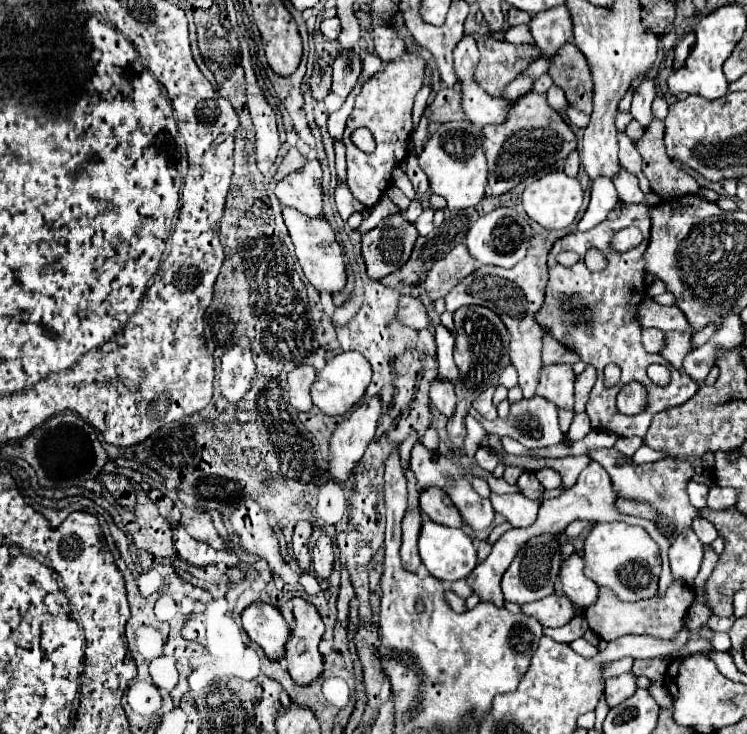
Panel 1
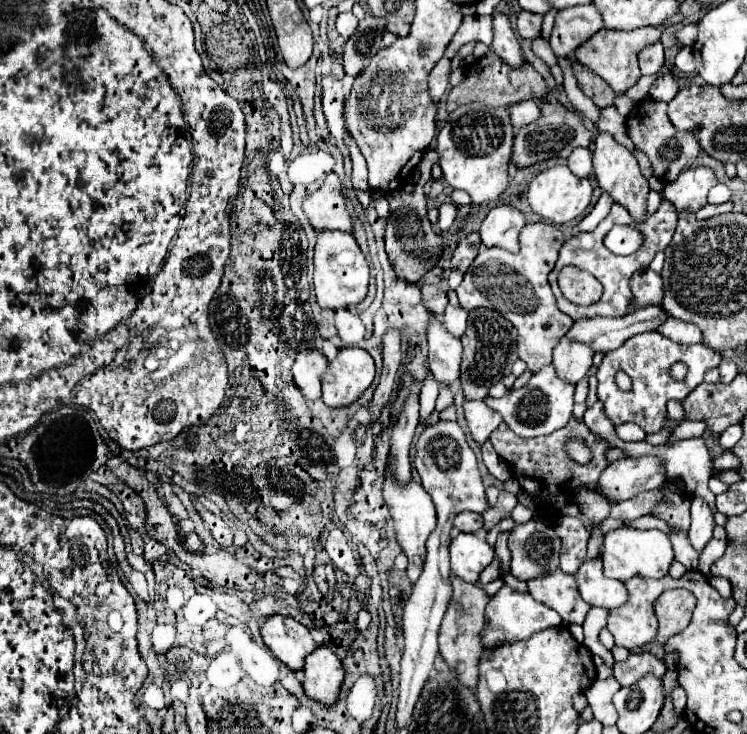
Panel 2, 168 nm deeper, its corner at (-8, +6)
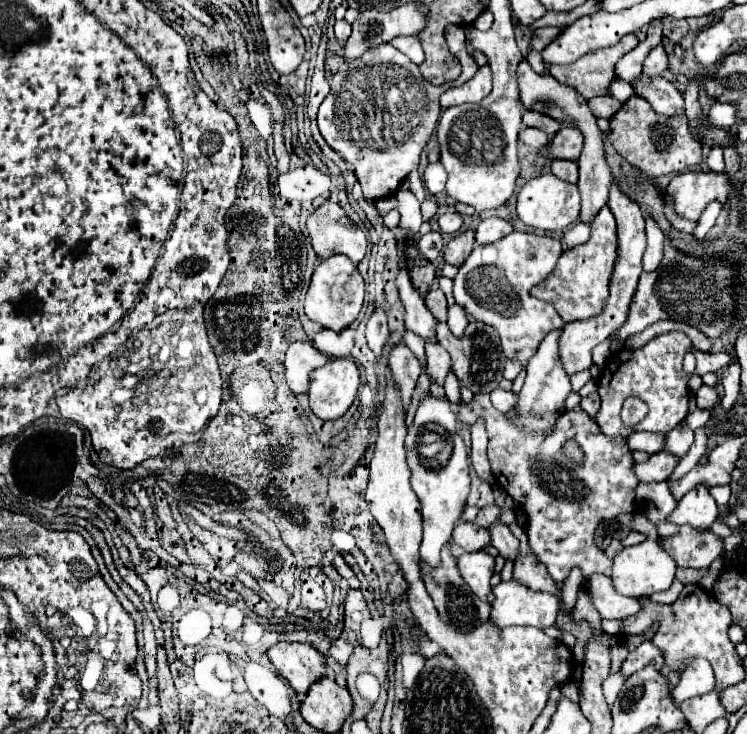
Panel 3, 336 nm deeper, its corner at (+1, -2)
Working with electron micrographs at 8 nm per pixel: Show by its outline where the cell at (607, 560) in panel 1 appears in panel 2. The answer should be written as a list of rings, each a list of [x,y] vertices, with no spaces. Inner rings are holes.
[[[621,525],[619,529],[605,533],[601,547],[601,561],[603,561],[603,573],[609,579],[627,581],[635,575],[643,579],[661,579],[669,571],[669,565],[673,561],[673,549],[669,537],[663,531],[635,529],[631,525]]]

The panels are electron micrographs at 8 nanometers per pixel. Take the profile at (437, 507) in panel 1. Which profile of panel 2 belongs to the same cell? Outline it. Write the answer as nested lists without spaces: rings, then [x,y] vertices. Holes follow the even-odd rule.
[[[461,511],[455,515],[453,519],[453,527],[457,531],[467,531],[467,533],[473,533],[473,531],[479,531],[483,527],[483,517],[479,513],[471,513],[471,511]]]

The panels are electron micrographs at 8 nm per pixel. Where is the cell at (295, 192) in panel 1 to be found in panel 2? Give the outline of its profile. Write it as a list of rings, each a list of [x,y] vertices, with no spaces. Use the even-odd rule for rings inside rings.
[[[329,173],[317,191],[307,193],[303,199],[303,211],[315,229],[353,231],[345,197],[341,195],[341,181],[335,173]]]

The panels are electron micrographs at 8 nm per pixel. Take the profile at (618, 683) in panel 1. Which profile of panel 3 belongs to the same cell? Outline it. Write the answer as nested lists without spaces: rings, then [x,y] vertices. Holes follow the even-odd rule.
[[[644,641],[634,651],[630,651],[628,659],[622,663],[622,673],[624,677],[630,677],[632,673],[644,669],[646,665],[654,665],[656,669],[662,669],[664,665],[664,653],[652,641]]]

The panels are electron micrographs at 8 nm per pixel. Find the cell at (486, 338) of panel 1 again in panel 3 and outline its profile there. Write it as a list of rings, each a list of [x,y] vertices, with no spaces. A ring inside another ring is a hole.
[[[438,321],[436,323],[436,339],[450,353],[450,357],[452,357],[452,371],[456,373],[456,377],[460,379],[460,383],[464,387],[468,387],[472,393],[492,393],[498,387],[498,383],[502,381],[502,371],[504,371],[506,357],[502,353],[500,339],[498,339],[498,333],[494,331],[494,327],[472,321],[466,327],[464,337],[454,337],[450,333],[448,325]]]

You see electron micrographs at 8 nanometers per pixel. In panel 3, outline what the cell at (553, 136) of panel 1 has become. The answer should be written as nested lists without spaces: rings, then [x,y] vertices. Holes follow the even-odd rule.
[[[562,127],[554,135],[550,143],[550,151],[546,151],[546,155],[550,157],[572,159],[572,161],[576,161],[580,153],[582,153],[582,133],[576,127]]]

